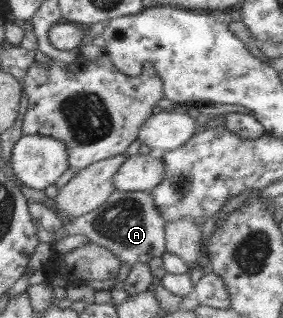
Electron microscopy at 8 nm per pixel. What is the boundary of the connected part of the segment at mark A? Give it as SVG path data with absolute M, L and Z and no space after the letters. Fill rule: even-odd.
M117 190L99 209L79 216L71 220L70 224L63 226L65 231L55 233L55 241L66 236L86 236L90 242L111 250L130 268L137 261L148 263L149 260L163 256L165 225L167 222L156 208L151 193Z

